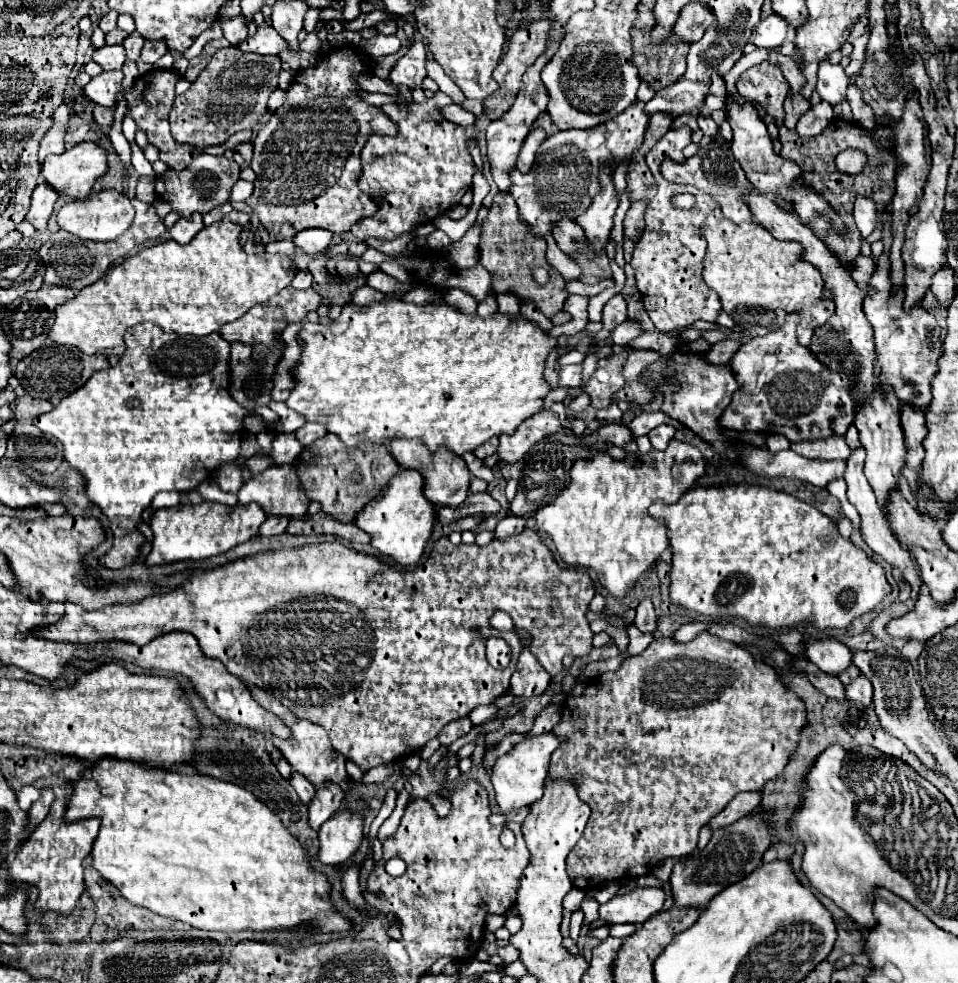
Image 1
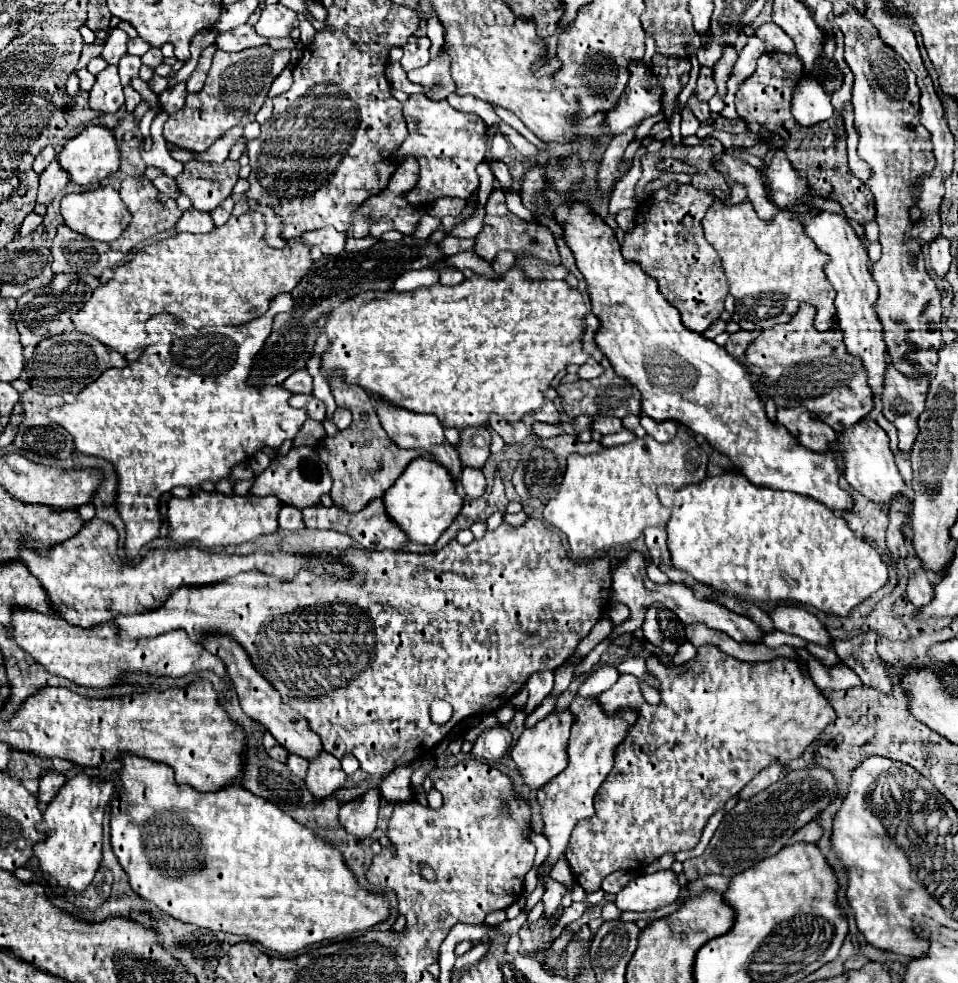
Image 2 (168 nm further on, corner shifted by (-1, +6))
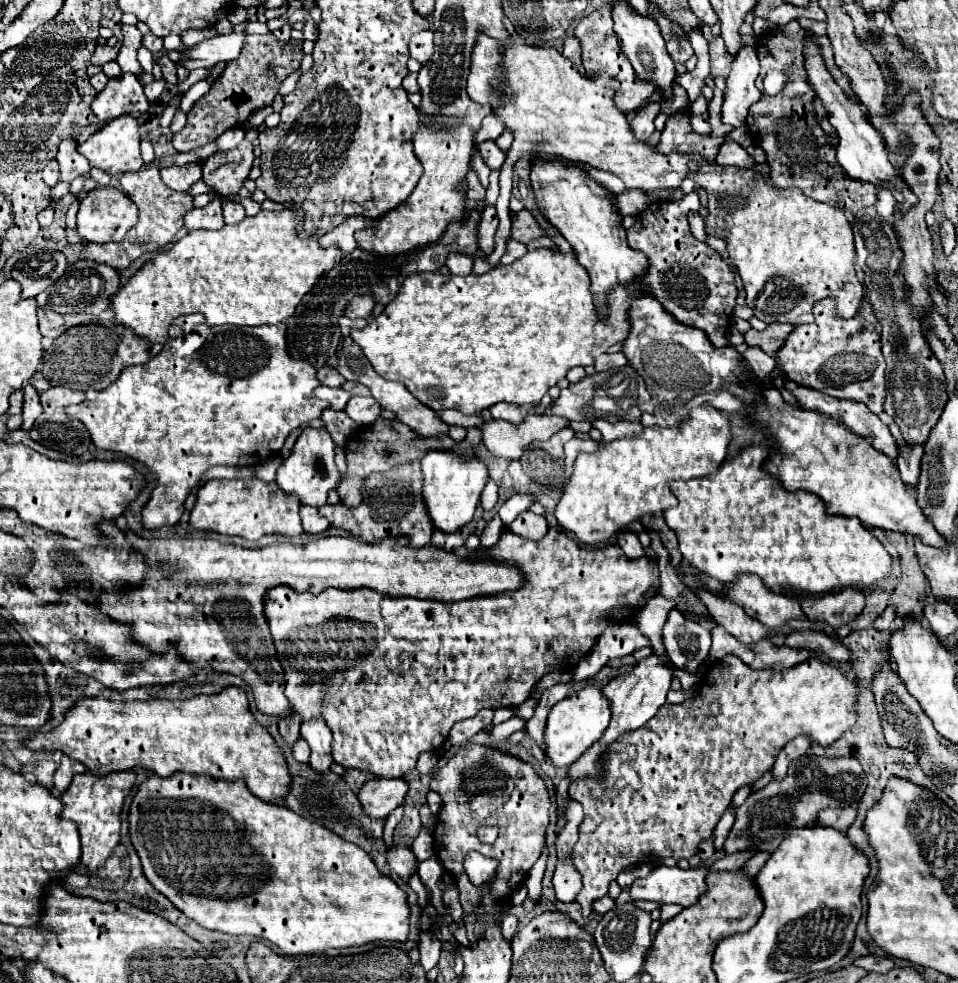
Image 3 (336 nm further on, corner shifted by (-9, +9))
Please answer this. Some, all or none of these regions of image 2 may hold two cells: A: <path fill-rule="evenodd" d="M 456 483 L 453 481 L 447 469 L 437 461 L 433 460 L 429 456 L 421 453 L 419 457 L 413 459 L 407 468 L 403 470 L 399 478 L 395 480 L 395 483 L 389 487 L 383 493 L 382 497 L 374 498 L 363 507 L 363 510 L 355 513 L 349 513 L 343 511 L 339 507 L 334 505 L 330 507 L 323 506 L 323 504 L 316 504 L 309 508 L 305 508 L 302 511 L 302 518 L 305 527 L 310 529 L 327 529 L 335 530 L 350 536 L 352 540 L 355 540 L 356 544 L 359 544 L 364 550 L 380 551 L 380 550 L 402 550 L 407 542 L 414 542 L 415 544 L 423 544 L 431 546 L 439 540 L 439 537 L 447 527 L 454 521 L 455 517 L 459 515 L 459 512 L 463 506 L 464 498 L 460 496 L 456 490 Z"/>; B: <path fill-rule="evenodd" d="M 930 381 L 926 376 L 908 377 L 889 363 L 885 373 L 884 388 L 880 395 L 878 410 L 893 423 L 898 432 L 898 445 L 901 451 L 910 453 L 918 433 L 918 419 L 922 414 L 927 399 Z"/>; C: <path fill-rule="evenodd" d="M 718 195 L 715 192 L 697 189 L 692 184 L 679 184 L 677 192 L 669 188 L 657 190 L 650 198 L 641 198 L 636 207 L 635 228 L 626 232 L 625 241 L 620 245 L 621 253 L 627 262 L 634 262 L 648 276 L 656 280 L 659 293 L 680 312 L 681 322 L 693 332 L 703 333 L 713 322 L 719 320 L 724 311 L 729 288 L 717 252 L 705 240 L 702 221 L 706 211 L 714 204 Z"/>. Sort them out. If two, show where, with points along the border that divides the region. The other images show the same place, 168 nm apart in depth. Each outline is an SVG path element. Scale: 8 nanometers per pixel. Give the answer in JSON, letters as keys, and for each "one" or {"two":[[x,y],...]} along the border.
{"A":{"two":[[382,497],[386,515],[408,540]]},"B":"one","C":"one"}

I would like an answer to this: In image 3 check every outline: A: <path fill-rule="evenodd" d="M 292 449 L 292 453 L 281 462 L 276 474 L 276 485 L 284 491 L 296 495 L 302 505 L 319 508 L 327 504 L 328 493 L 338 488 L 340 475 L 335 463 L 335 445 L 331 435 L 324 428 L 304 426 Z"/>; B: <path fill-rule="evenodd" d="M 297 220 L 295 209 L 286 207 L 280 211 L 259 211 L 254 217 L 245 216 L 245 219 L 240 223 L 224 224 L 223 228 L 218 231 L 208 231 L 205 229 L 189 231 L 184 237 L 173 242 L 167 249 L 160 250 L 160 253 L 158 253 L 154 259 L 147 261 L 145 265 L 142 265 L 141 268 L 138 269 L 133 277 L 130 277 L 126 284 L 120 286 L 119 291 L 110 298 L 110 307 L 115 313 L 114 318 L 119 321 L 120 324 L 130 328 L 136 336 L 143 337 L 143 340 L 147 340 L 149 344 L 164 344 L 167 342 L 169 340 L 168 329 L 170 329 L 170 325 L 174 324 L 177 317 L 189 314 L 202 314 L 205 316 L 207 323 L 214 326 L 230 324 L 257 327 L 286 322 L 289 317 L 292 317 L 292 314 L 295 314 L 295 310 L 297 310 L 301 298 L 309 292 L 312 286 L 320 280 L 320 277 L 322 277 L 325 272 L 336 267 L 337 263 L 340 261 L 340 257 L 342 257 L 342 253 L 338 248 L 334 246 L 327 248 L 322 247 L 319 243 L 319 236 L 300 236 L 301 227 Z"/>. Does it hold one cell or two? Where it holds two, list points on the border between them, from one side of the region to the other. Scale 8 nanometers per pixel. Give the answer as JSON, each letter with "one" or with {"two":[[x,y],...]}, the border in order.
{"A":"one","B":"one"}

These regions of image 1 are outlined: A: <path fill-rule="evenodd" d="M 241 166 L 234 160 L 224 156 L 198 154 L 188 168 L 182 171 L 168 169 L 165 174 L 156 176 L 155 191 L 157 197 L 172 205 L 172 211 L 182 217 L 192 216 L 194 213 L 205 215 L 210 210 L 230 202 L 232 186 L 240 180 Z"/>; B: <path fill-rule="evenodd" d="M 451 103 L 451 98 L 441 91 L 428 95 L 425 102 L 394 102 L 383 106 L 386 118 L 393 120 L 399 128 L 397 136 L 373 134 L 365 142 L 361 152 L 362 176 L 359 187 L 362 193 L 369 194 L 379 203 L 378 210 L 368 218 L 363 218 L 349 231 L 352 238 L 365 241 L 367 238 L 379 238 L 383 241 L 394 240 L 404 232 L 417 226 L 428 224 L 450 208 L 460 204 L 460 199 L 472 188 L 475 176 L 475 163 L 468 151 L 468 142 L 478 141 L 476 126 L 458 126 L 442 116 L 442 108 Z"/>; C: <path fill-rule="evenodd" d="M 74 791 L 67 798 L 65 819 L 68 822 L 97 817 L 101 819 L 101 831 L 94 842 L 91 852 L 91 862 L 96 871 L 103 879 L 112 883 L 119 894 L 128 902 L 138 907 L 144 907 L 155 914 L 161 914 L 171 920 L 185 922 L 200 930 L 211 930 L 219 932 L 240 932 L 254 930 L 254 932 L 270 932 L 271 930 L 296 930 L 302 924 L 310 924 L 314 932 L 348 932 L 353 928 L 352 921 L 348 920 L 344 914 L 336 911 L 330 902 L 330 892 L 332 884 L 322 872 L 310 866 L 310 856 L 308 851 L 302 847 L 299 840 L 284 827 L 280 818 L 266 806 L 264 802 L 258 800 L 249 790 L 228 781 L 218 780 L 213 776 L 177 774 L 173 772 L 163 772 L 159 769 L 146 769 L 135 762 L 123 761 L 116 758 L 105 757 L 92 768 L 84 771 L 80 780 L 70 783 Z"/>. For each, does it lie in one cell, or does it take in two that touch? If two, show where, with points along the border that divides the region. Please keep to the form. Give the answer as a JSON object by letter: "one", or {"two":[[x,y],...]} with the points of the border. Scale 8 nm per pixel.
{"A":"one","B":"one","C":"one"}

